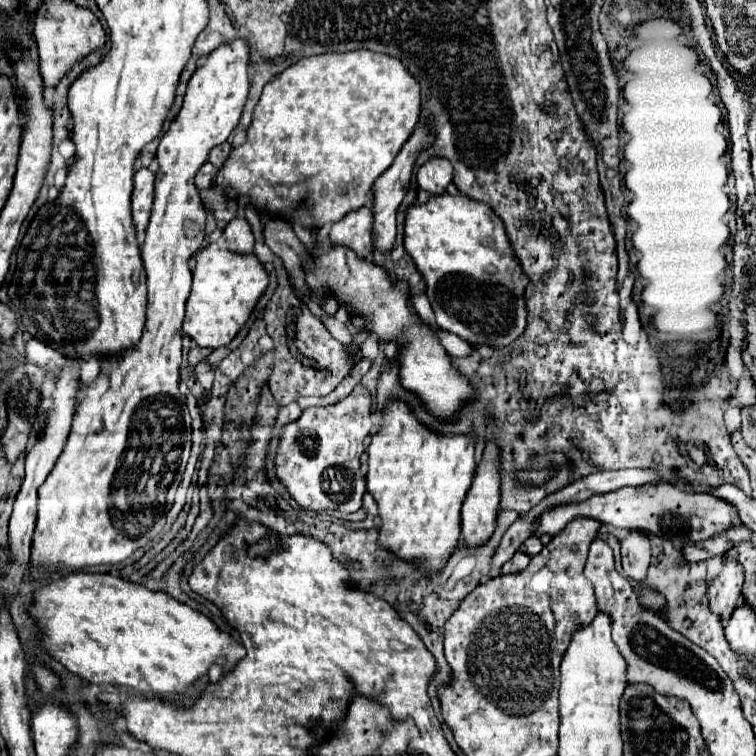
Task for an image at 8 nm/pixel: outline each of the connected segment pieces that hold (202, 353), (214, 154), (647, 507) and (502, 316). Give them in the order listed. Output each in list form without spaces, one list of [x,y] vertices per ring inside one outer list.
[[[195,346],[195,348],[191,348],[191,352],[189,352],[189,364],[191,364],[191,366],[197,366],[197,364],[203,362],[209,354],[211,354],[211,348]]]
[[[223,142],[221,146],[217,146],[217,148],[213,148],[213,150],[211,150],[209,162],[211,162],[213,166],[221,168],[221,166],[223,166],[223,162],[229,158],[229,154],[231,154],[231,146],[229,146],[227,142]]]
[[[655,482],[645,486],[629,486],[621,488],[603,496],[589,498],[581,504],[563,504],[555,510],[549,510],[541,516],[537,536],[541,534],[557,534],[565,528],[565,522],[577,516],[589,516],[603,524],[613,524],[627,530],[641,530],[655,536],[663,536],[665,540],[673,542],[675,548],[681,548],[685,542],[699,542],[713,538],[731,526],[735,526],[739,520],[737,508],[731,502],[725,502],[723,498],[709,496],[709,494],[693,494],[687,490],[681,490],[669,482]]]
[[[431,158],[419,168],[417,182],[433,196],[425,206],[415,202],[407,208],[405,250],[427,284],[425,294],[435,312],[439,330],[453,332],[471,346],[511,346],[527,326],[523,294],[529,276],[525,276],[521,264],[517,264],[501,218],[483,202],[447,194],[445,190],[451,180],[453,166],[449,160]]]

